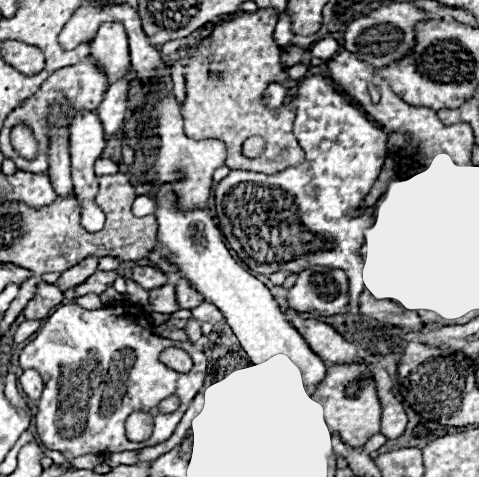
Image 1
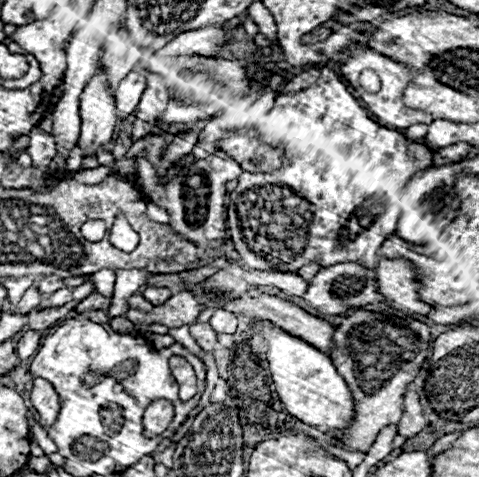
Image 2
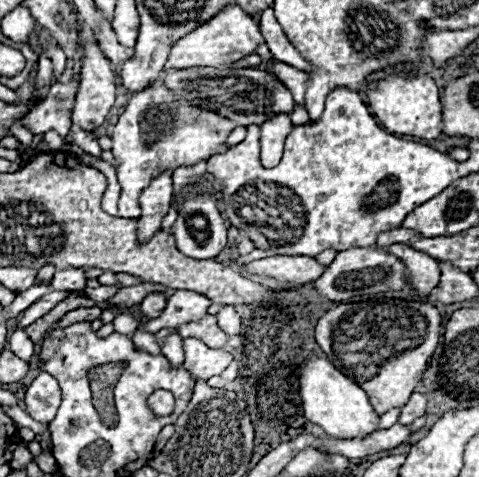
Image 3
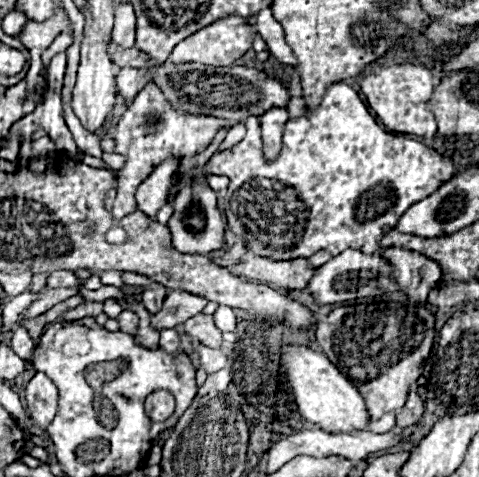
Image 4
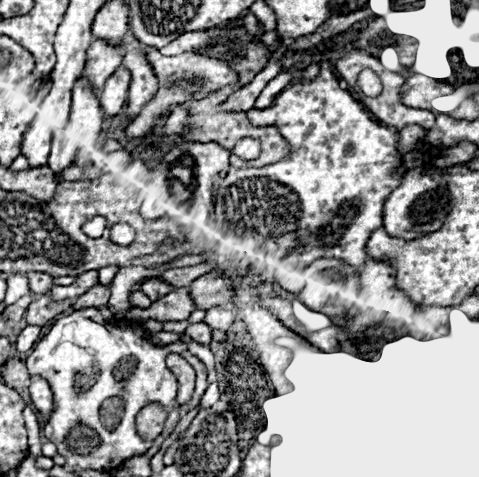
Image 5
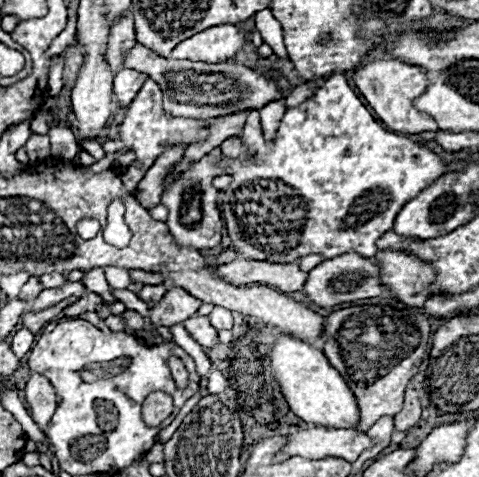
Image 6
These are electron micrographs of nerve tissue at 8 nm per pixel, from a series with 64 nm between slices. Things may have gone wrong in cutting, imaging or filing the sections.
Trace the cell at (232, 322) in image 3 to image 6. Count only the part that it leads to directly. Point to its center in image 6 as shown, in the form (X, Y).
(221, 319)

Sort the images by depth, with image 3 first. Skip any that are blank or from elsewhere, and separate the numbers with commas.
3, 4, 6, 2, 5, 1

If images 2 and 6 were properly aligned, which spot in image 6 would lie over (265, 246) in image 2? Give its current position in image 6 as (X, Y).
(259, 242)

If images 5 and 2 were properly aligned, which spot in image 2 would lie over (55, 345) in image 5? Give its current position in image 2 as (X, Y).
(56, 346)

